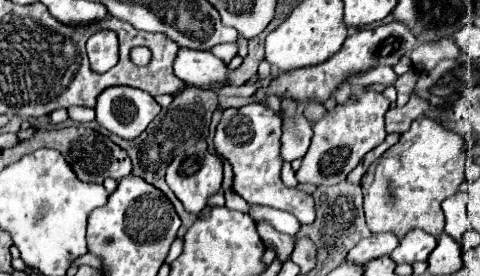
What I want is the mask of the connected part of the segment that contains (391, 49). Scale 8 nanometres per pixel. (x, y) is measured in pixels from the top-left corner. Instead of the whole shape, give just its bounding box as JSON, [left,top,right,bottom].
[270,22,416,104]

